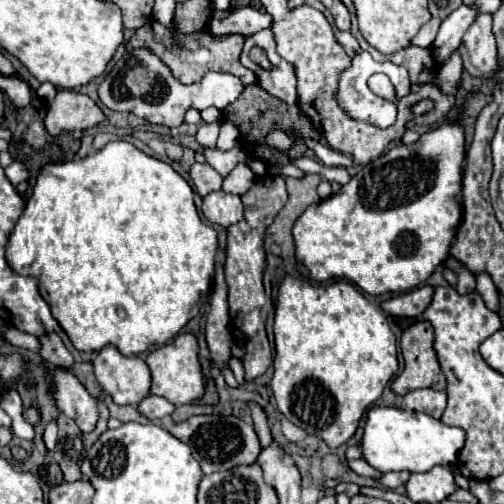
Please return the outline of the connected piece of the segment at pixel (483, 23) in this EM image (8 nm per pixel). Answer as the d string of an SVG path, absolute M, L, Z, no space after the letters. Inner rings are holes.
M478 12L472 26L466 30L460 54L464 68L476 78L490 78L496 74L498 56L492 34L492 14Z

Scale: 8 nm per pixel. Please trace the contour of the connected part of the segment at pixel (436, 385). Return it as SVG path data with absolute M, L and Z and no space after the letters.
M424 320L404 330L400 338L404 370L392 382L392 392L396 396L404 396L418 388L432 388L432 390L446 388L446 378L438 366L432 342L434 342L432 326Z

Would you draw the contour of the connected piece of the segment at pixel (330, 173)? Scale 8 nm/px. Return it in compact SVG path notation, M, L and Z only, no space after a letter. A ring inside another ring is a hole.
M324 168L324 170L320 170L320 176L330 182L338 182L338 184L350 182L350 174L346 168Z

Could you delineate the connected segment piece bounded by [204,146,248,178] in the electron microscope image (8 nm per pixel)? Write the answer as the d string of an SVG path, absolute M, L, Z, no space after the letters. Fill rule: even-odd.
M236 146L236 148L226 150L226 152L206 148L206 150L204 150L204 156L206 156L206 162L208 162L222 178L226 178L226 176L230 174L230 170L232 170L240 160L248 160L248 152L246 152L242 146Z

